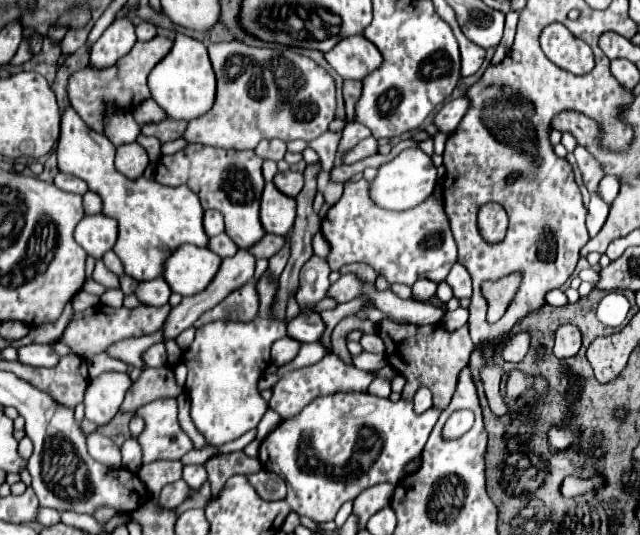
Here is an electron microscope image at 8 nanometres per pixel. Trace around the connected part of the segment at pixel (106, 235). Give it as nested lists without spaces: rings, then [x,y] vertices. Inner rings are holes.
[[[102,213],[84,215],[84,219],[76,225],[74,231],[74,239],[94,259],[100,259],[106,251],[114,247],[116,235],[118,235],[118,223]]]

